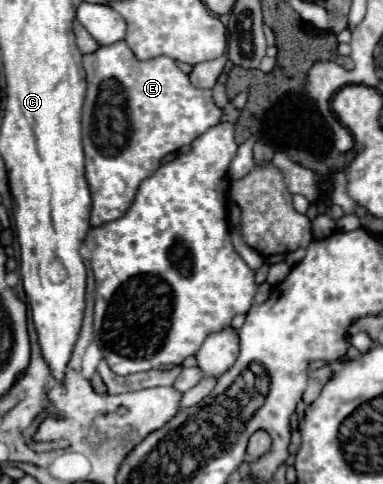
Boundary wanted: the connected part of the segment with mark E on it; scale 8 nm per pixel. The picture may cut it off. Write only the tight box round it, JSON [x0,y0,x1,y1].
[83,42,221,228]

